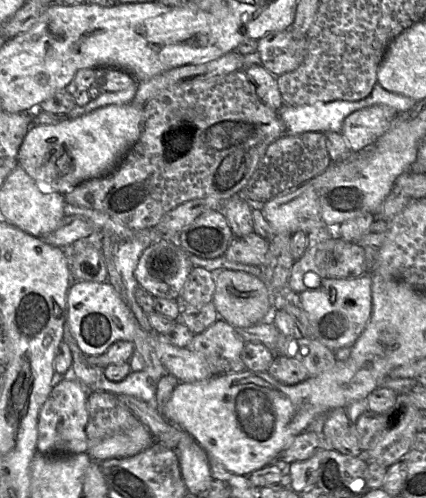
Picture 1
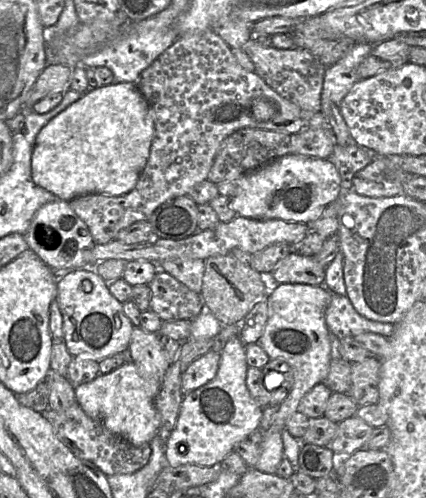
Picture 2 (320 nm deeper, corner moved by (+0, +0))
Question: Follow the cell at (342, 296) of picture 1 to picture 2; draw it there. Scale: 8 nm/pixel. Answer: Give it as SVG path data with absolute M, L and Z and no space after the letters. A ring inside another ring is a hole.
M300 283L272 284L268 300L268 320L264 333L256 344L264 349L270 359L282 360L290 365L293 386L287 398L278 406L272 425L268 430L262 431L262 452L255 466L261 472L277 474L279 464L284 457L282 430L286 429L286 419L298 411L303 396L327 378L332 348L325 311L331 298L332 293L325 286Z

